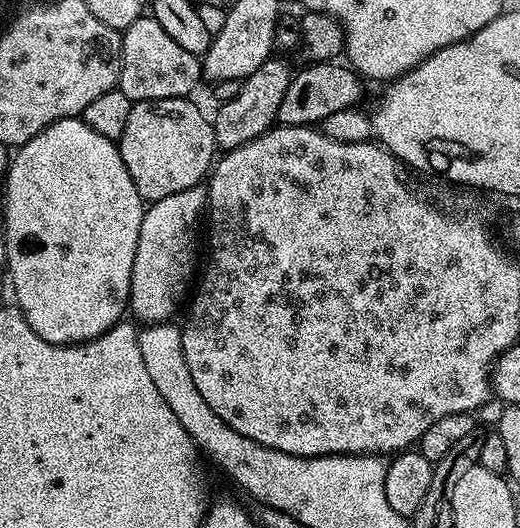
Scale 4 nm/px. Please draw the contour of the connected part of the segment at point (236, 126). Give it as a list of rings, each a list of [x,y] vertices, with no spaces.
[[[272,57],[257,69],[249,78],[243,80],[241,93],[233,97],[233,101],[218,104],[219,112],[213,115],[215,129],[215,146],[220,152],[226,153],[261,137],[277,123],[277,109],[281,109],[281,100],[285,98],[285,89],[289,89],[289,81],[293,74],[283,59]]]

